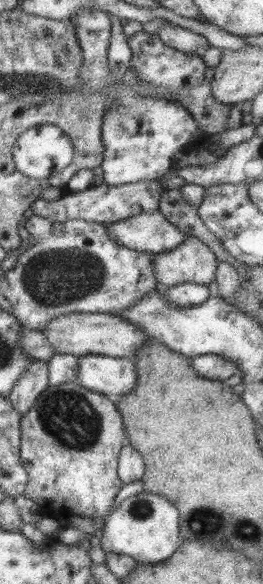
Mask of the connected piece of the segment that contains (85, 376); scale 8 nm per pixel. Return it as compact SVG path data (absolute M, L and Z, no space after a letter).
M80 356L75 383L116 403L137 386L137 370L134 361L127 357Z

